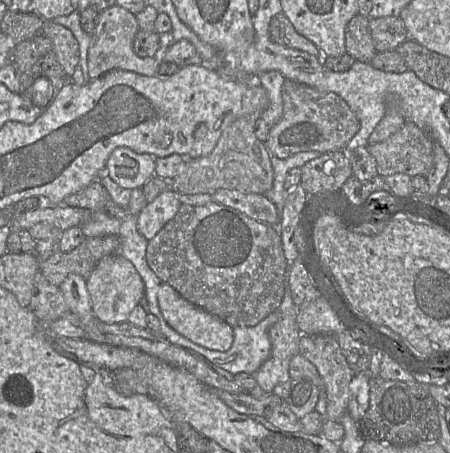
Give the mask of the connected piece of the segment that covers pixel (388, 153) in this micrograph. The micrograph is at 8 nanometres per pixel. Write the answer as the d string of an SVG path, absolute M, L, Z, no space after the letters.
M405 122L401 129L387 139L378 143L368 144L366 148L376 160L377 173L380 176L403 173L410 177L426 177L432 167L433 140L412 122Z

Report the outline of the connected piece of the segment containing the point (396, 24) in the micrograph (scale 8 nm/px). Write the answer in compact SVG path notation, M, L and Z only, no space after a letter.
M399 17L370 19L369 28L377 52L395 50L408 40L405 26Z

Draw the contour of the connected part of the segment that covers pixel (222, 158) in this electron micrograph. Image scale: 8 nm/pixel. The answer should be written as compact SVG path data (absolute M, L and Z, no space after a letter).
M260 114L242 116L221 134L210 154L186 159L180 174L170 181L170 189L179 194L213 194L218 189L233 189L245 194L266 194L273 186L274 172L270 152L255 135L255 121Z

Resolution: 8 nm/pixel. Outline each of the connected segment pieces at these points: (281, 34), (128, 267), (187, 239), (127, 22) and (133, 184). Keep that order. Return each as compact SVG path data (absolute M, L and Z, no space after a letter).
M282 12L271 18L269 37L272 42L278 45L300 50L315 57L319 56L317 47L310 40L299 34Z
M116 253L103 257L87 278L92 311L98 321L116 324L127 322L131 311L145 296L145 284L131 261Z
M209 202L203 206L182 204L174 216L157 234L148 242L146 261L152 271L162 282L172 286L183 298L208 313L220 318L232 327L252 327L276 311L280 306L287 288L288 264L284 255L279 225L271 226L256 221L234 208Z
M114 5L100 12L98 25L88 49L88 73L94 80L106 72L119 69L134 72L144 76L155 76L159 61L156 58L140 58L133 50L133 39L139 31L136 16L120 6Z
M118 147L110 154L105 170L120 187L133 190L143 187L154 176L156 158L159 157Z

